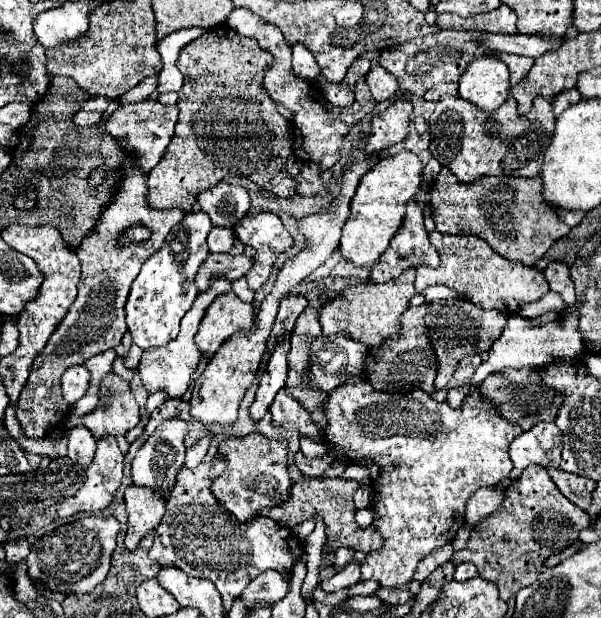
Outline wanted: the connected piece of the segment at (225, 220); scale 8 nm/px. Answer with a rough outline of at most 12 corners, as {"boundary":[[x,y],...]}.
{"boundary":[[219,181],[197,195],[213,225],[233,227],[249,211],[241,185]]}

